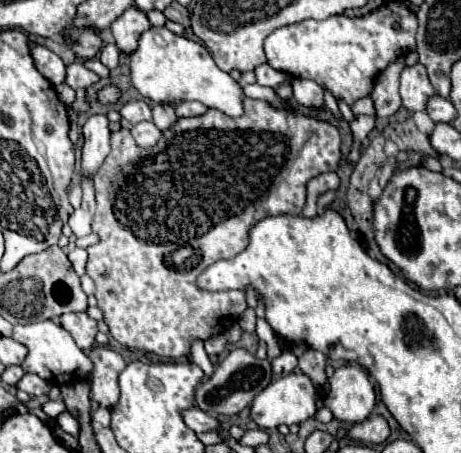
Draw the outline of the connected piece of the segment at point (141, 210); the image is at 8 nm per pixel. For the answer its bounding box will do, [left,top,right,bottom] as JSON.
[87,98,341,358]

